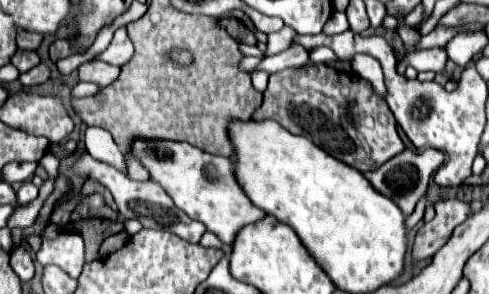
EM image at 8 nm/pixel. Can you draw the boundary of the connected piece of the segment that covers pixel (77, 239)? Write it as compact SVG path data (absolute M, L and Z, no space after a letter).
M63 231L57 239L43 239L43 245L37 253L41 265L57 265L65 269L71 277L79 277L83 267L83 239L79 233Z

